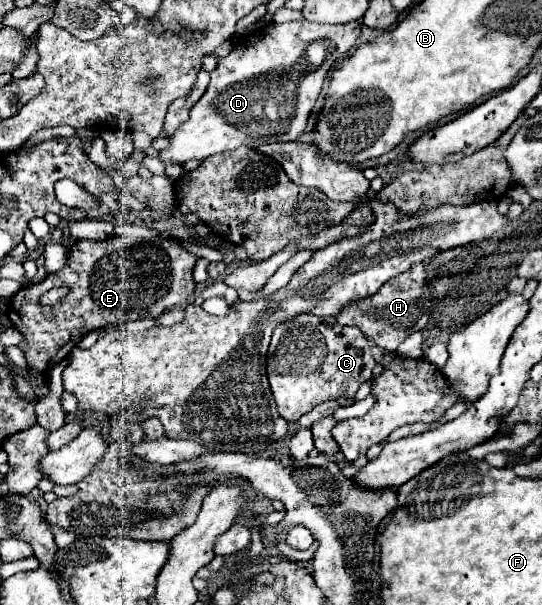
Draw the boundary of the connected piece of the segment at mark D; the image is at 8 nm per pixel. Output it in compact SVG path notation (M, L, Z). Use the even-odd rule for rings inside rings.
M308 20L268 24L262 34L250 36L238 44L228 56L218 60L218 66L210 72L212 80L204 96L192 106L190 118L180 124L180 128L170 136L170 146L158 152L162 164L176 164L186 160L204 160L212 154L234 150L238 146L258 146L270 142L290 142L298 140L308 122L310 110L316 104L320 88L324 84L326 72L356 44L360 36L360 24L312 24Z

